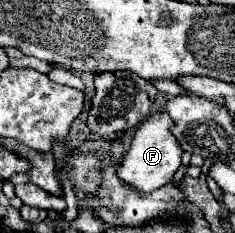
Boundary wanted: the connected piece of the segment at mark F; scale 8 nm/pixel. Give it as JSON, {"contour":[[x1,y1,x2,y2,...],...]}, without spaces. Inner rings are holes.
{"contour":[[156,111,150,115,150,119,146,119,144,123,140,123,140,127,136,129,134,137,132,137,132,145,128,149,128,153,124,155,124,159,118,165,118,179,124,181,126,185,134,187,140,193,152,193,158,187,164,187,172,181,174,173,178,171,180,157,182,157,182,149,176,143,176,137,172,137,170,133,172,127,172,119,168,119,168,115]]}

